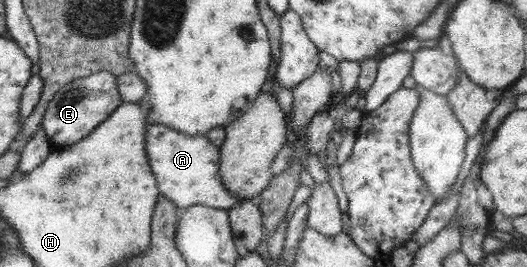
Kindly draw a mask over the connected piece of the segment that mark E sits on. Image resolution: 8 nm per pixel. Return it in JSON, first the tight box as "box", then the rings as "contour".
{"box":[41,70,122,147],"contour":[[[109,70],[95,72],[60,88],[45,110],[41,128],[54,147],[72,146],[86,138],[101,122],[104,122],[122,104],[118,92],[117,77]]]}

